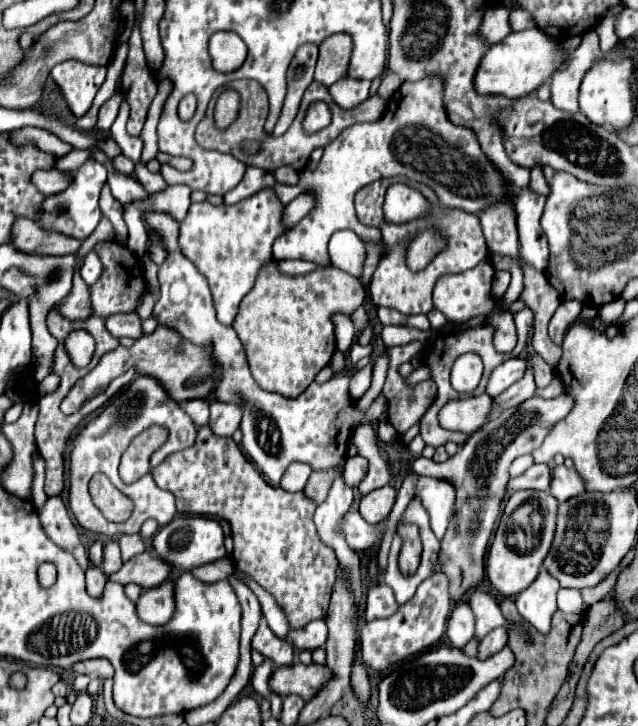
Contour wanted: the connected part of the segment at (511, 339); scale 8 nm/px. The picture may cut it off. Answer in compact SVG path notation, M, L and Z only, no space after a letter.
M508 311L495 312L487 324L495 329L493 338L495 349L500 353L510 353L517 343L513 314Z

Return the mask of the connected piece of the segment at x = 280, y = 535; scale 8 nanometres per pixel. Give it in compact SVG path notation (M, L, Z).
M202 427L198 431L198 439L190 449L184 449L182 453L172 453L170 457L166 457L166 461L162 461L162 465L154 467L150 473L158 487L174 493L176 509L180 513L212 515L230 521L234 533L232 559L236 569L246 575L252 575L258 585L262 585L268 593L276 597L278 605L288 615L292 629L302 629L310 621L322 619L326 615L330 593L336 581L338 561L334 551L330 547L324 547L324 543L316 535L316 527L312 521L316 505L314 501L310 501L310 497L306 497L306 493L290 493L282 487L272 487L270 483L266 483L254 463L242 453L240 445L232 437L216 437L208 427Z

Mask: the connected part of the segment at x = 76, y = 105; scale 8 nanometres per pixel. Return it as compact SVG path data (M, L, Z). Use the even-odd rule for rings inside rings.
M64 61L50 71L50 77L58 85L68 109L78 119L82 117L98 93L106 77L106 67L86 65L78 61Z

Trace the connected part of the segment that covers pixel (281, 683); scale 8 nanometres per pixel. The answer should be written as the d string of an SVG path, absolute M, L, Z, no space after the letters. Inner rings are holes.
M294 663L294 665L276 667L268 679L268 685L270 691L280 697L300 695L304 701L308 701L318 693L318 689L328 679L330 679L330 671L326 669L326 665Z

